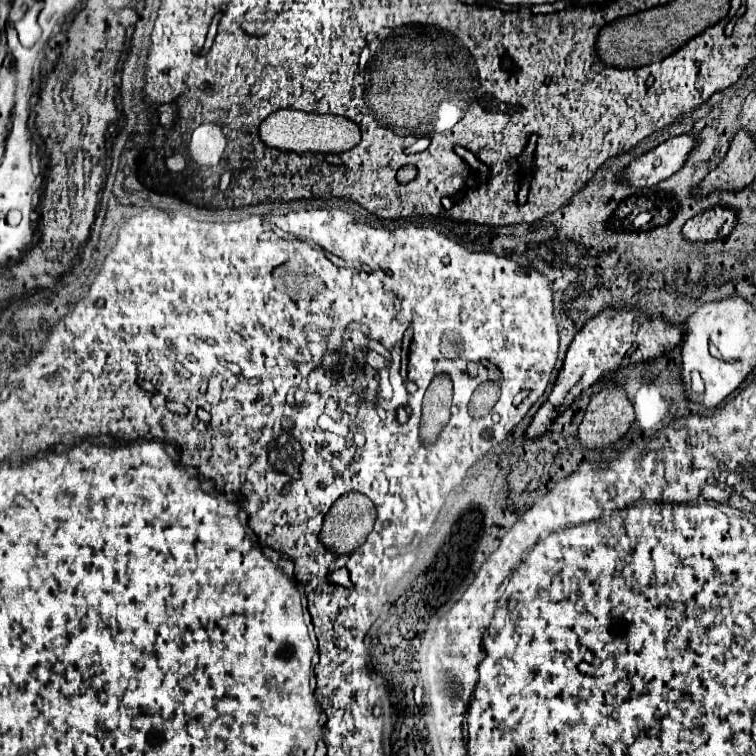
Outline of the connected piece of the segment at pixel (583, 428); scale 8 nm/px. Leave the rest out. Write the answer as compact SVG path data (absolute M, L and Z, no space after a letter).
M624 388L600 390L590 396L586 416L580 424L580 442L584 448L604 448L616 444L634 422L634 408Z

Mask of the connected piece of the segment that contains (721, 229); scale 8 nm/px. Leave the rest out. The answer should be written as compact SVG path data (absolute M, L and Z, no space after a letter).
M712 206L684 224L686 240L718 240L728 236L736 226L736 210Z

